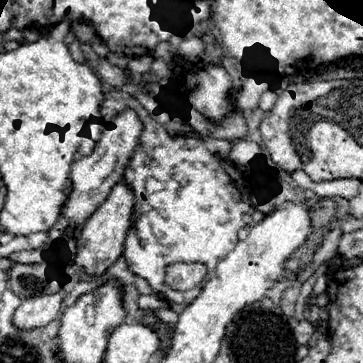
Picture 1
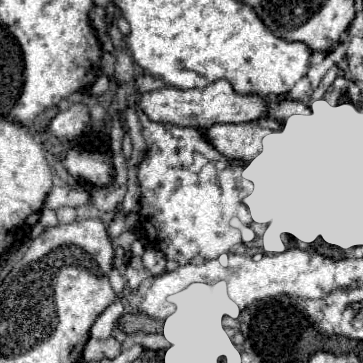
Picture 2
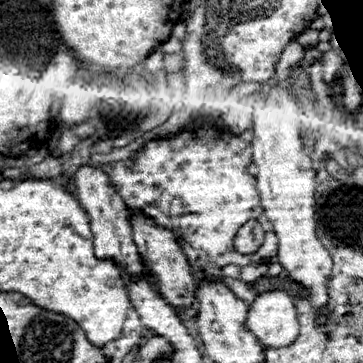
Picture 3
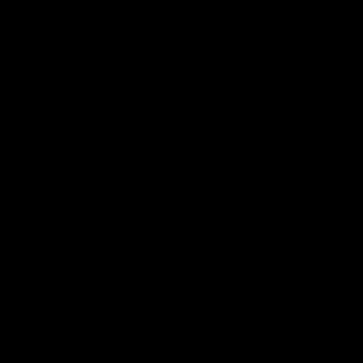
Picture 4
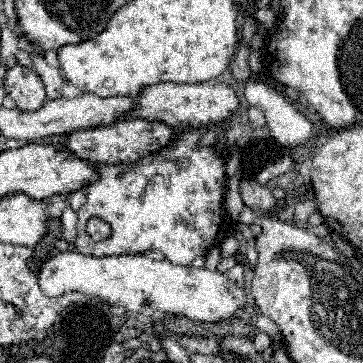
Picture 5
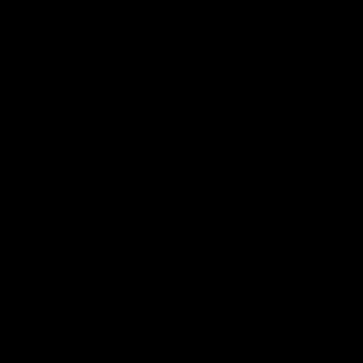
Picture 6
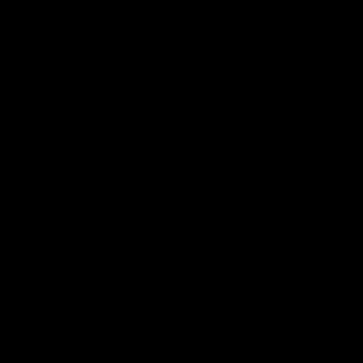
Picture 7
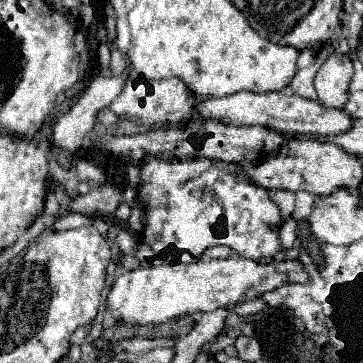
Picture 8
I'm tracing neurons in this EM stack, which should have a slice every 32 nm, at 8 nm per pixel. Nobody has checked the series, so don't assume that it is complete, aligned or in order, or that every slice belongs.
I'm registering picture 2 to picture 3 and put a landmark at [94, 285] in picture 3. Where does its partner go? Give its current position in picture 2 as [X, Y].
[249, 68]

